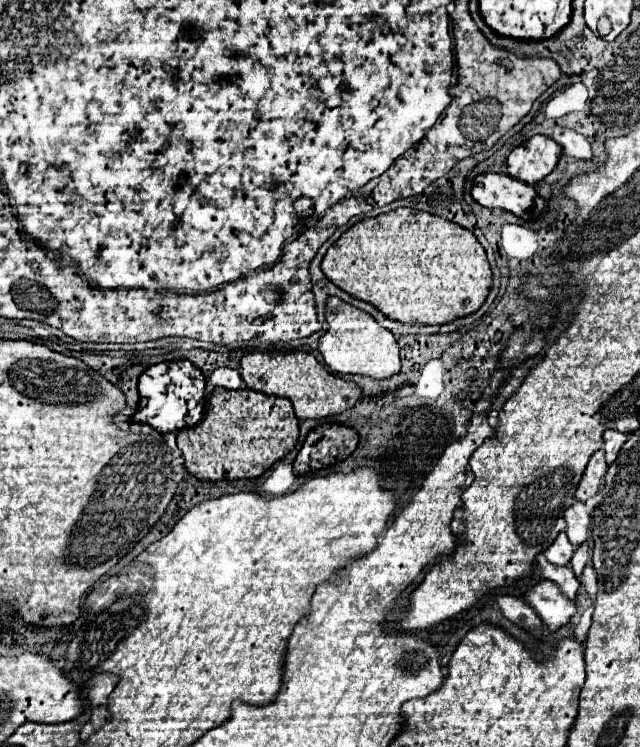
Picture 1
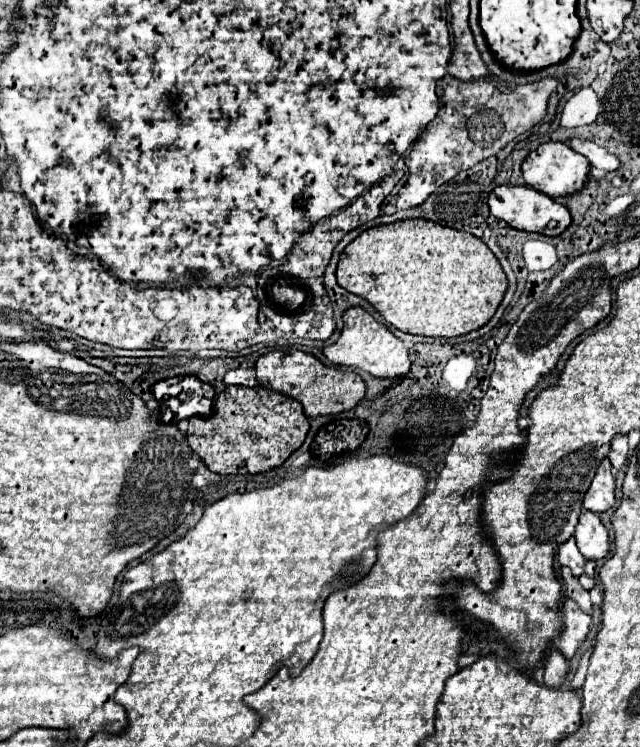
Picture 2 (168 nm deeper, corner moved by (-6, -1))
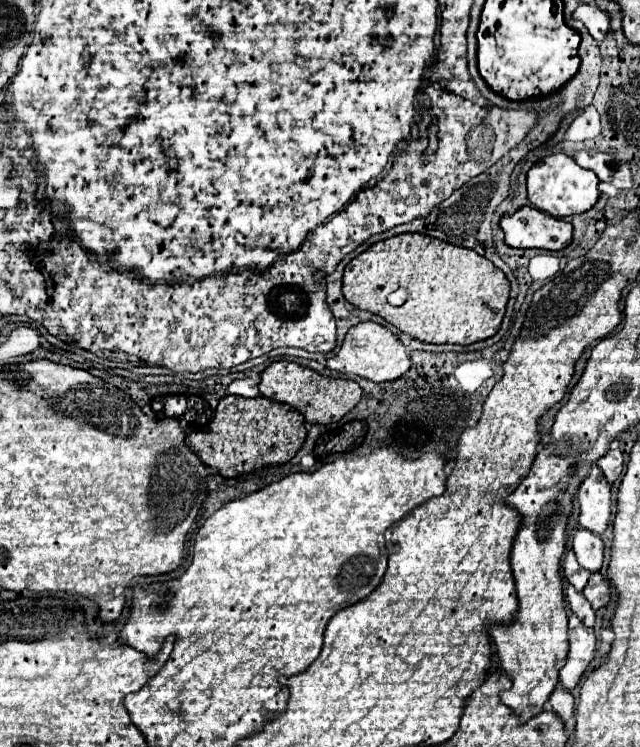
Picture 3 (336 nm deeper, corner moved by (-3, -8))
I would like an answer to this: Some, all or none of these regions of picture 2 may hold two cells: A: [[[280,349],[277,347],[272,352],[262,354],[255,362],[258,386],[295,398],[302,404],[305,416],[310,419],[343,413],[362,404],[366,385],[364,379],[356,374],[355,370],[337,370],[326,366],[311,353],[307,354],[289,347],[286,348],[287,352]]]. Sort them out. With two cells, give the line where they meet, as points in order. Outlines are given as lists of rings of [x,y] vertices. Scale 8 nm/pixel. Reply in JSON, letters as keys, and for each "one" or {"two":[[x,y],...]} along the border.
{"A":"one"}

